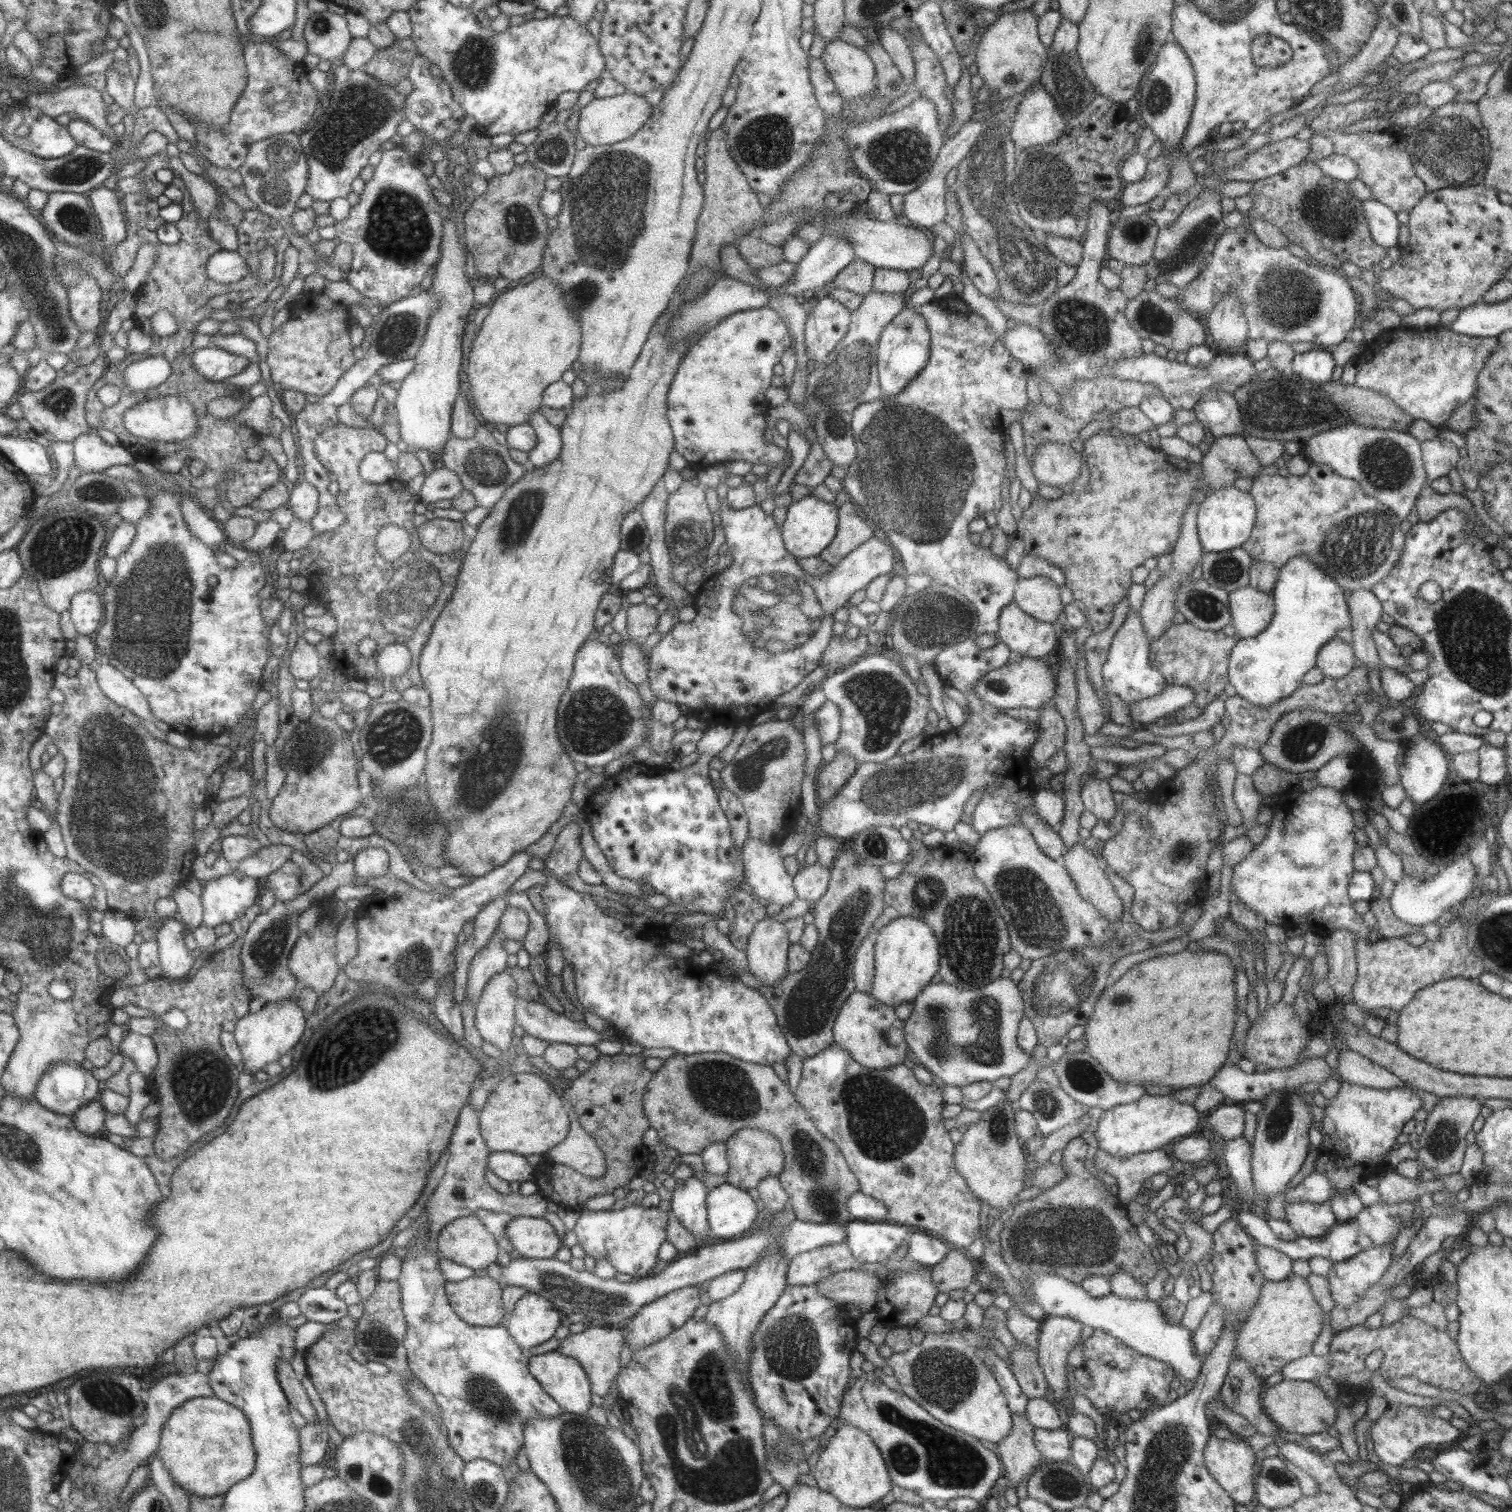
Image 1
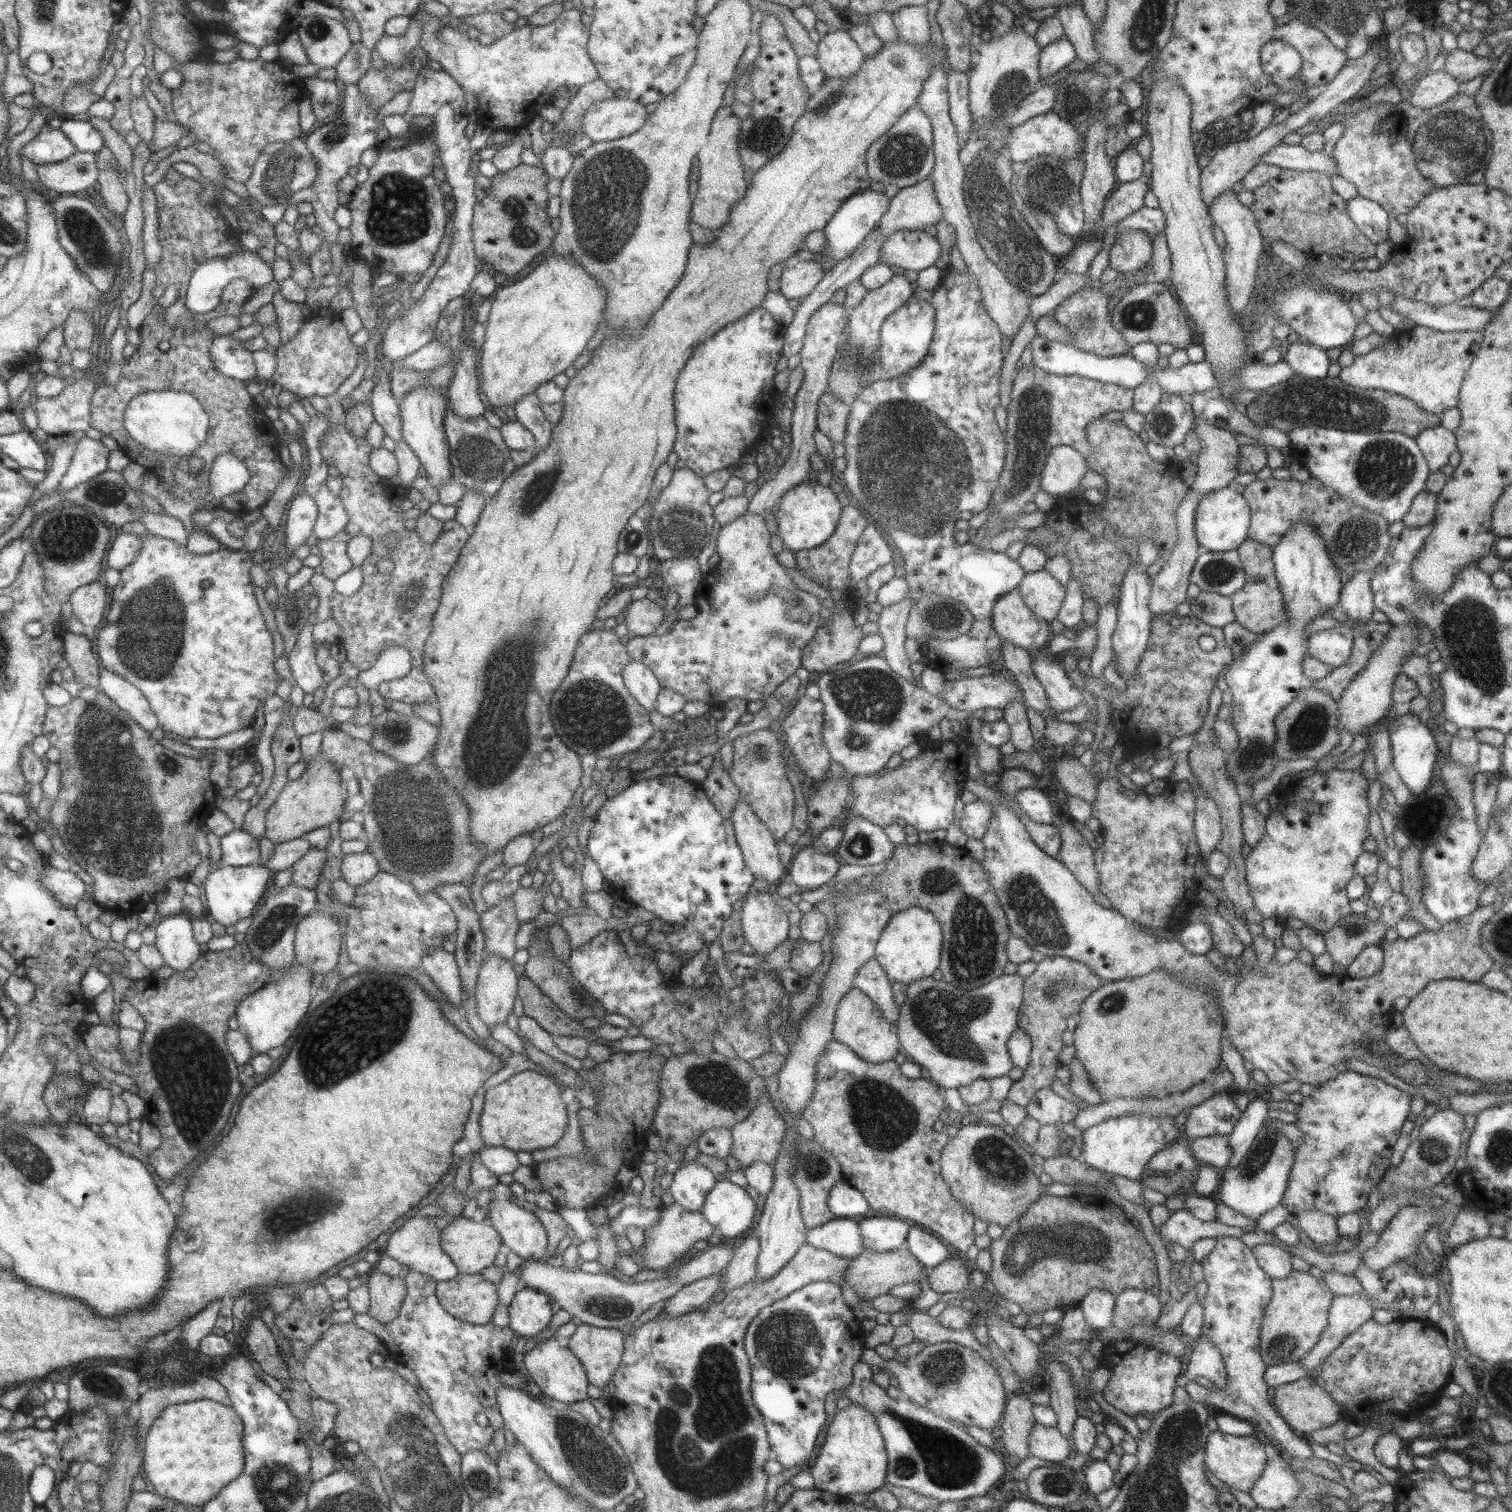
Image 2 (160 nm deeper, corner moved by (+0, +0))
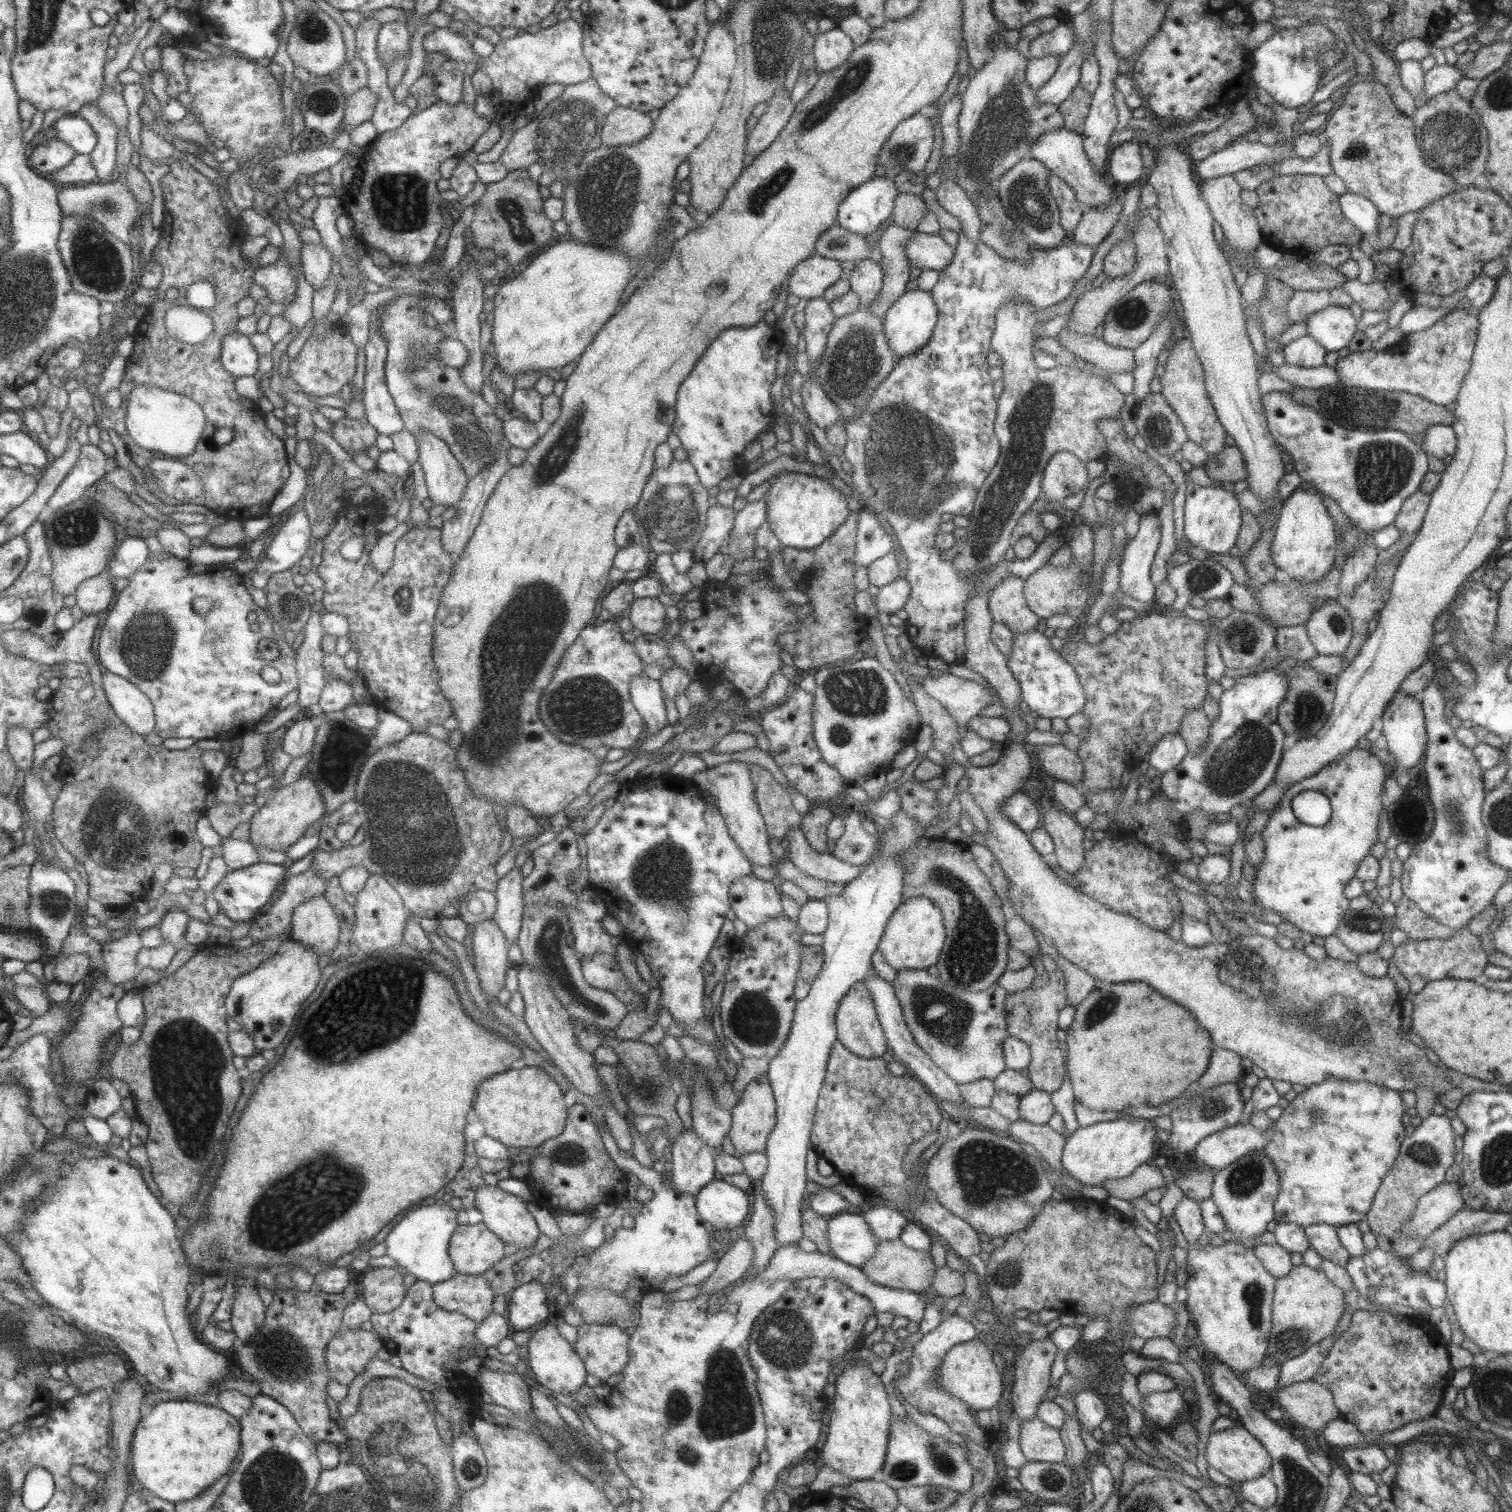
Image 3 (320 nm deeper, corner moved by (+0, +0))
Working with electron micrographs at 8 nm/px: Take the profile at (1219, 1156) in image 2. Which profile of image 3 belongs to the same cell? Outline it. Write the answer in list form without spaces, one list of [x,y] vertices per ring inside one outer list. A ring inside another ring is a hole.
[[[1328,1078],[1319,1084],[1305,1087],[1304,1092],[1300,1092],[1292,1099],[1292,1101],[1289,1101],[1287,1106],[1281,1111],[1280,1116],[1272,1122],[1272,1125],[1267,1130],[1261,1132],[1254,1126],[1251,1126],[1248,1122],[1237,1122],[1233,1126],[1222,1128],[1221,1130],[1199,1140],[1197,1146],[1195,1146],[1191,1153],[1191,1156],[1196,1161],[1199,1160],[1202,1164],[1207,1165],[1208,1168],[1217,1172],[1253,1150],[1255,1152],[1262,1152],[1265,1156],[1268,1156],[1268,1159],[1273,1165],[1273,1169],[1275,1169],[1275,1173],[1277,1173],[1277,1177],[1279,1177],[1279,1190],[1277,1191],[1277,1196],[1275,1197],[1273,1205],[1274,1221],[1276,1223],[1285,1221],[1298,1224],[1302,1227],[1323,1223],[1333,1227],[1339,1227],[1349,1223],[1355,1224],[1356,1222],[1359,1222],[1359,1220],[1365,1218],[1366,1212],[1370,1209],[1373,1197],[1377,1192],[1380,1182],[1389,1173],[1394,1160],[1397,1158],[1398,1148],[1400,1147],[1402,1140],[1406,1137],[1405,1132],[1403,1131],[1405,1130],[1405,1127],[1403,1127],[1403,1122],[1401,1122],[1401,1114],[1405,1112],[1405,1109],[1406,1107],[1401,1103],[1401,1097],[1399,1097],[1398,1092],[1365,1081],[1355,1082],[1353,1080]]]

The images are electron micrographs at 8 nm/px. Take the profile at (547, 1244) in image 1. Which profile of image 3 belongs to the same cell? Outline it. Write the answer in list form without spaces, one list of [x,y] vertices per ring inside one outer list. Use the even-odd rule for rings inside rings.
[[[483,1185],[475,1191],[474,1207],[482,1214],[482,1223],[504,1244],[518,1248],[519,1254],[530,1253],[531,1245],[535,1243],[539,1229],[533,1216],[525,1209],[526,1202],[518,1196],[499,1188],[497,1185]]]

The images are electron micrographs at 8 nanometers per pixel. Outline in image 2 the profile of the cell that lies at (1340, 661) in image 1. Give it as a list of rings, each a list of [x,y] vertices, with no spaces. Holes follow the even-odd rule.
[[[1335,623],[1331,628],[1315,632],[1307,638],[1307,654],[1311,657],[1338,667],[1347,660],[1352,644],[1354,631],[1344,623]]]

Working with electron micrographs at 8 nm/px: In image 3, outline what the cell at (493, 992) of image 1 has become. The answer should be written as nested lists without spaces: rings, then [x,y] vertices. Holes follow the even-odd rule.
[[[483,921],[473,924],[471,948],[474,956],[474,972],[485,994],[496,997],[503,985],[509,962],[509,945],[493,922]]]

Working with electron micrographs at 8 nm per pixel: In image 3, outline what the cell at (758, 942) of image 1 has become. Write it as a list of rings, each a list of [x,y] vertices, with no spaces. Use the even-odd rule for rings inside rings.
[[[749,873],[732,880],[729,885],[729,909],[747,930],[783,914],[779,892],[773,884]]]

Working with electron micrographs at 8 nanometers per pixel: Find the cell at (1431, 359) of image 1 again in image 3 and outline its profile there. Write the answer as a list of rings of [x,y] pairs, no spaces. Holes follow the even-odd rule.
[[[1466,310],[1449,311],[1429,328],[1406,334],[1393,347],[1378,351],[1350,352],[1336,360],[1334,369],[1340,383],[1369,391],[1399,391],[1416,394],[1436,405],[1445,407],[1454,402],[1470,369],[1472,352],[1476,341],[1478,320]]]

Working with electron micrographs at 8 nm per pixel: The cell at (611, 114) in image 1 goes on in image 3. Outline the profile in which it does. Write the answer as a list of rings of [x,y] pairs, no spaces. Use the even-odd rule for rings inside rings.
[[[616,106],[605,116],[600,142],[612,147],[635,144],[651,132],[653,121],[646,113]]]

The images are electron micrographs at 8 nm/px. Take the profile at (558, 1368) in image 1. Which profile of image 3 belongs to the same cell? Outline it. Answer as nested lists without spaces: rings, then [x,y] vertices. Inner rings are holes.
[[[540,1324],[534,1327],[526,1342],[529,1368],[539,1385],[557,1394],[573,1397],[582,1384],[585,1383],[586,1371],[583,1361],[577,1356],[572,1344],[559,1335],[553,1324]]]

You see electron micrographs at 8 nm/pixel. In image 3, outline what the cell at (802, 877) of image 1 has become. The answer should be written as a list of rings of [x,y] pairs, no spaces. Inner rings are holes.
[[[791,827],[785,833],[787,859],[801,872],[830,883],[848,883],[855,878],[860,867],[843,862],[826,851],[815,852],[806,841],[799,827]]]

